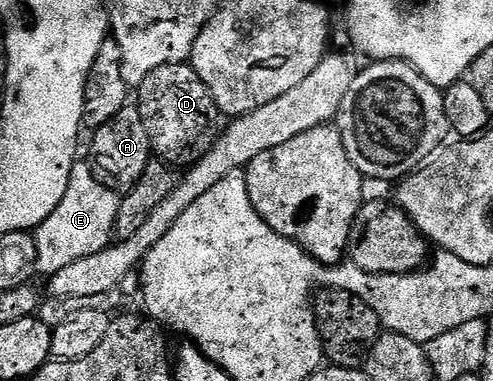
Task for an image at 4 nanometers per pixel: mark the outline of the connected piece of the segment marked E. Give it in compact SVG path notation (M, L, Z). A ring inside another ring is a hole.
M78 163L74 166L62 203L58 203L56 210L34 230L38 247L37 274L57 273L62 271L62 267L74 263L74 259L82 259L86 255L94 255L98 251L109 248L116 231L120 202L121 198L117 190L107 189L96 178L91 164Z

